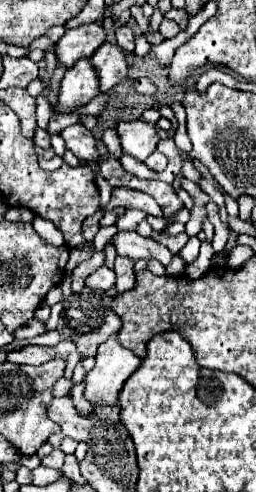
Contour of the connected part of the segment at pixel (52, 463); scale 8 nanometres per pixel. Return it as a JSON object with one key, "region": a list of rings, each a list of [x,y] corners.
{"region":[[[53,449],[47,457],[41,459],[41,463],[43,463],[45,467],[53,467],[53,469],[57,469],[57,471],[63,469],[63,461],[65,461],[65,453],[59,451],[59,449]]]}

